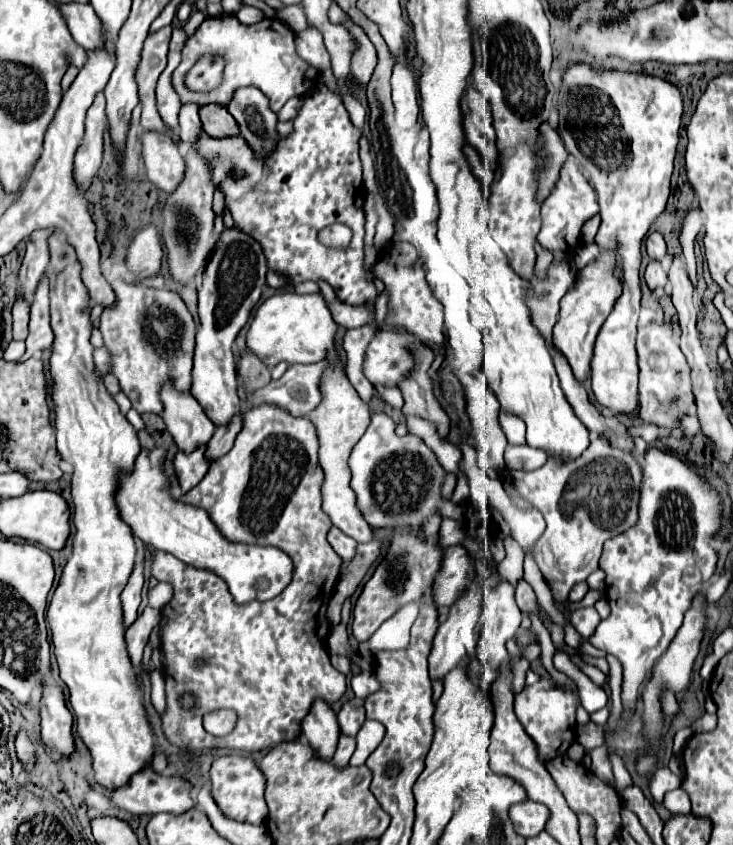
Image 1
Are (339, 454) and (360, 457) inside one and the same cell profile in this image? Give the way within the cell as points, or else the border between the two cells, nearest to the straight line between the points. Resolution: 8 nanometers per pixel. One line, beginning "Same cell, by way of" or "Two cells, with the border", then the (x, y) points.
Two cells, with the border (372, 414), (371, 423), (367, 431), (355, 444), (348, 461), (349, 468), (352, 469), (350, 485), (356, 496), (357, 508), (361, 512)

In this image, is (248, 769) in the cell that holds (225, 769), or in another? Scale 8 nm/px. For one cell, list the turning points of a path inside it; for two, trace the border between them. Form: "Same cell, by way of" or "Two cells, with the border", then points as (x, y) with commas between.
Same cell, by way of (236, 768)

